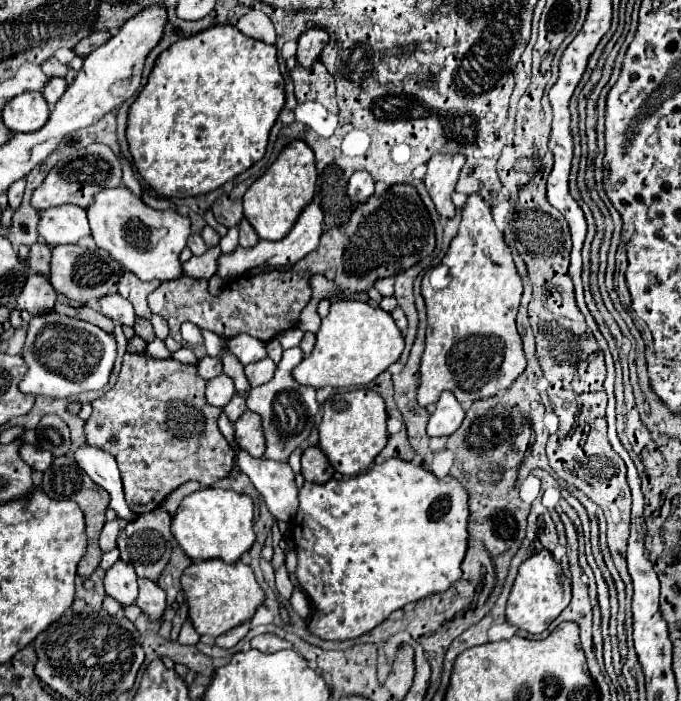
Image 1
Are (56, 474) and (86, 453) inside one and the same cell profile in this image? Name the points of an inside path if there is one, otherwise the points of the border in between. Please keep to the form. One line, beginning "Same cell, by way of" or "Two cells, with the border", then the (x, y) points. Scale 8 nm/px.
Two cells, with the border (74, 455), (79, 467), (99, 487), (109, 492), (109, 508)

